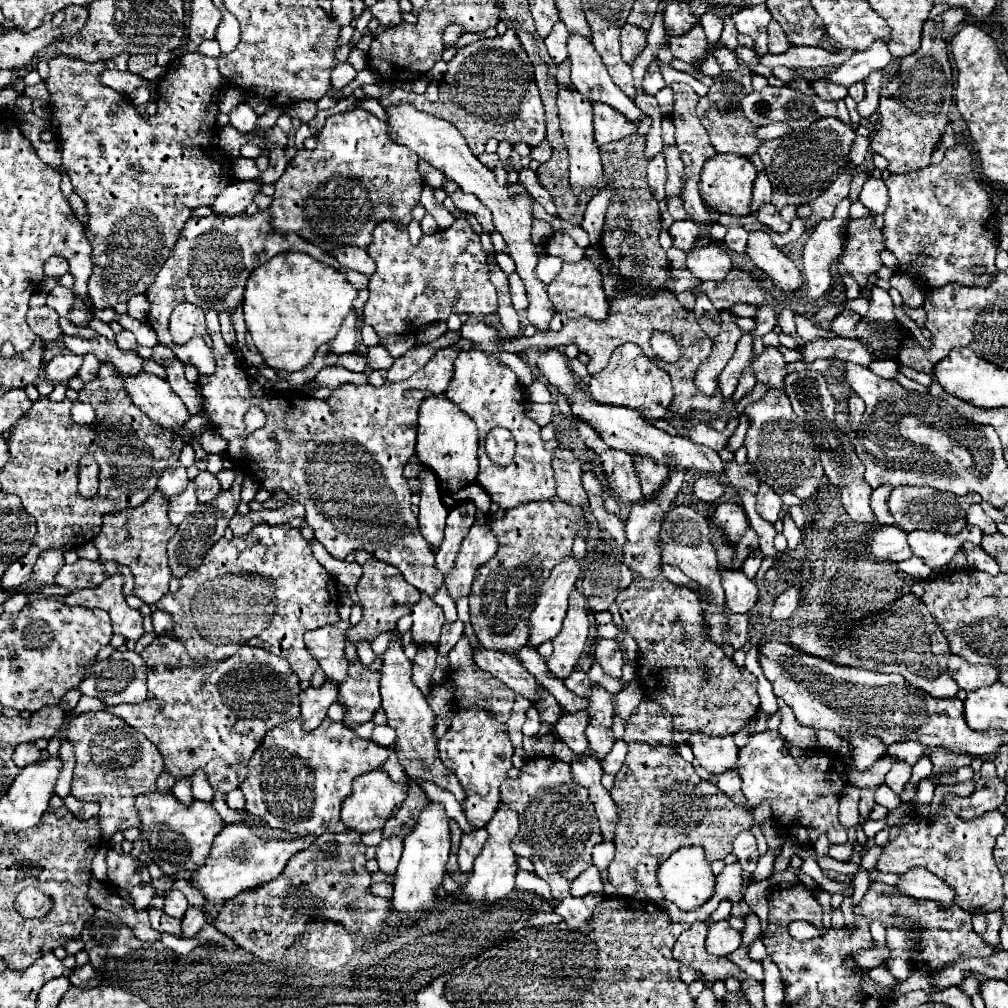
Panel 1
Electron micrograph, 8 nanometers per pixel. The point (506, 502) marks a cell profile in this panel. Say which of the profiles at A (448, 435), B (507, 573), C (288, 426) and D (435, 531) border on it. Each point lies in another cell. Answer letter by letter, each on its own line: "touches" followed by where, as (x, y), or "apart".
A: touches (476, 428)
B: touches (530, 500)
C: touches (452, 371)
D: apart

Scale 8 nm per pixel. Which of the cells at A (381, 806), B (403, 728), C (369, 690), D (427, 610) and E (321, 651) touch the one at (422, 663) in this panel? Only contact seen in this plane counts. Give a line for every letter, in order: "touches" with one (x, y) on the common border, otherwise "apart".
A: apart
B: touches (413, 681)
C: apart
D: touches (426, 644)
E: apart

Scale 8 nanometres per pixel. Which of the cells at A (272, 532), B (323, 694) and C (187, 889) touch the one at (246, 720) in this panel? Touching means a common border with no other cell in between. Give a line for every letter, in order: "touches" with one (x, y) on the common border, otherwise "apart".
A: touches (268, 652)
B: touches (299, 703)
C: apart

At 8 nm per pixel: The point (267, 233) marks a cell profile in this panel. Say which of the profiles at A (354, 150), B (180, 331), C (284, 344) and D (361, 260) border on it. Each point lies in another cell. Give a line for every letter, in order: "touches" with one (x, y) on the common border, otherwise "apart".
A: touches (295, 235)
B: touches (192, 337)
C: touches (280, 253)
D: touches (336, 259)

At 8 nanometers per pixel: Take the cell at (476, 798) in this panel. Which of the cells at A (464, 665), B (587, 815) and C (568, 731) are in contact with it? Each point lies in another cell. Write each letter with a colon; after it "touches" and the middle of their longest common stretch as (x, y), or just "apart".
A: touches (483, 709)
B: touches (500, 789)
C: apart

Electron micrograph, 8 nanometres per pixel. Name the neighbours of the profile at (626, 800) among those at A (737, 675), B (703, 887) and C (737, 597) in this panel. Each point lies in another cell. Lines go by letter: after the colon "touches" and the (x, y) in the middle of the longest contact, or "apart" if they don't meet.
A: touches (669, 713)
B: touches (668, 857)
C: apart

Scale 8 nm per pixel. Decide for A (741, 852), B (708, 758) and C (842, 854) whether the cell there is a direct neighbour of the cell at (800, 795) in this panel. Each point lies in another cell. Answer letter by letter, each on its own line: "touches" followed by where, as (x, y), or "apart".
A: apart
B: touches (737, 759)
C: touches (840, 844)

